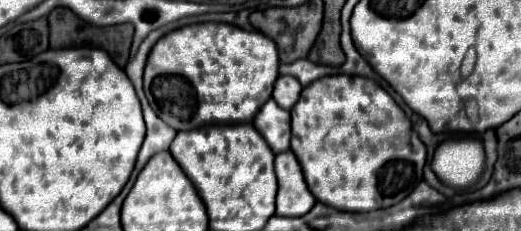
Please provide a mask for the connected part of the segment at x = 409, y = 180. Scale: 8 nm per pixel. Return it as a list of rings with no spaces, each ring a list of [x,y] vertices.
[[[331,75],[303,87],[301,99],[291,109],[291,151],[299,157],[305,181],[317,201],[341,211],[375,211],[403,201],[419,181],[427,151],[413,131],[405,111],[373,79],[353,75]]]

